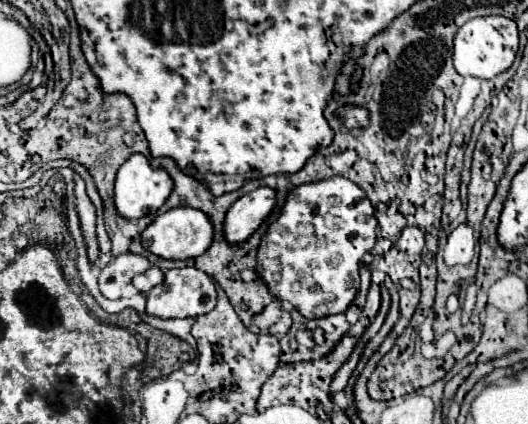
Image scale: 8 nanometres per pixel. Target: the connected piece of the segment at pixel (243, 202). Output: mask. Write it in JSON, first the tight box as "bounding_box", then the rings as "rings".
{"bounding_box":[224,187,276,243],"rings":[[[258,187],[242,195],[228,211],[224,231],[230,243],[246,241],[276,207],[276,189]]]}

